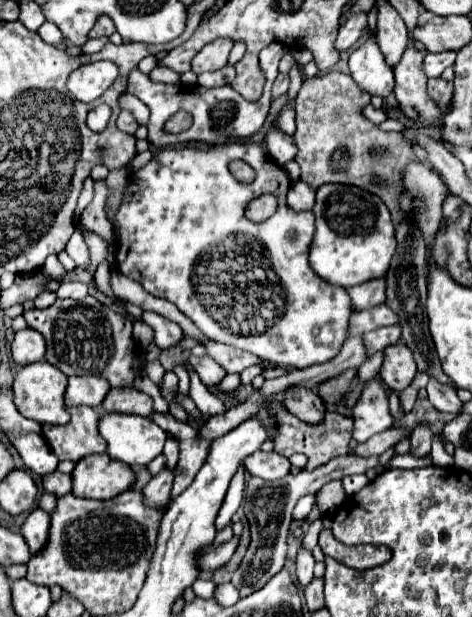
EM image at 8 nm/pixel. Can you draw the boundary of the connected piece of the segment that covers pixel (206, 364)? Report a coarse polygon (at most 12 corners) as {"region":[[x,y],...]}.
{"region":[[190,356],[206,386],[218,384],[226,372],[212,356]]}

